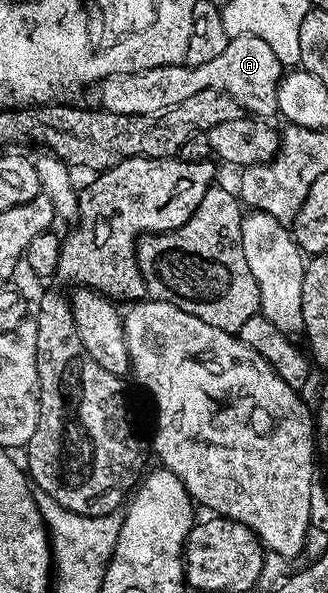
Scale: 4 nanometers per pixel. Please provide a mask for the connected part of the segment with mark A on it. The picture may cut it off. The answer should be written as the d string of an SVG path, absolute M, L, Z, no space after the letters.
M236 36L231 38L228 49L224 49L220 57L208 61L208 65L153 67L147 71L133 71L131 75L111 75L102 80L97 91L101 110L125 115L156 115L163 109L180 106L192 93L204 89L223 90L240 104L243 112L254 117L270 117L278 110L277 91L283 75L284 66L268 41L256 36Z

